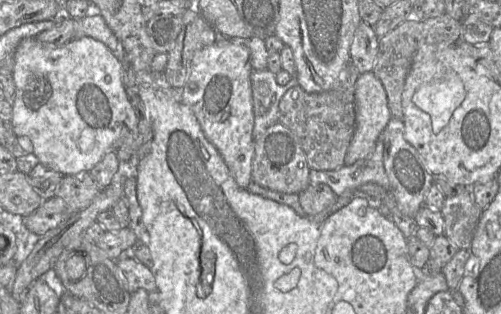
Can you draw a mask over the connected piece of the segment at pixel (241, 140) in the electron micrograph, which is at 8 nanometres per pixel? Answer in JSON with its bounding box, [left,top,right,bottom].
[181,39,255,189]

